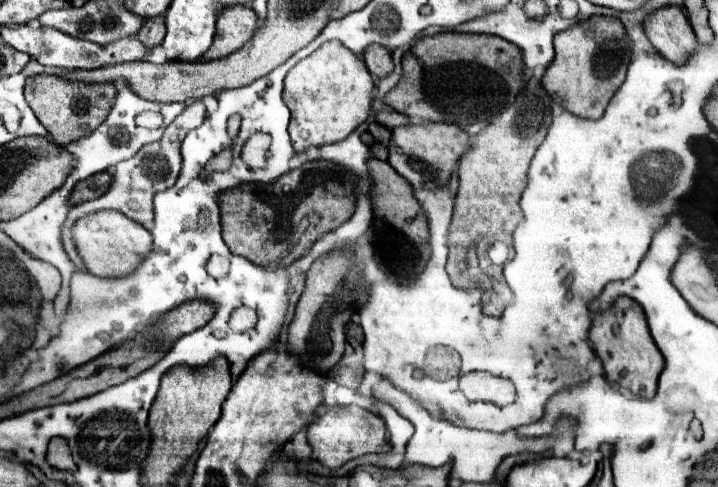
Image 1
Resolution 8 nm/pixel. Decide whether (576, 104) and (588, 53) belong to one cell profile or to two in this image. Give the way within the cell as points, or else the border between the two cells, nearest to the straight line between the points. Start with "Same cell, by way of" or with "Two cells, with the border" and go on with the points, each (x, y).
Same cell, by way of (573, 82)

